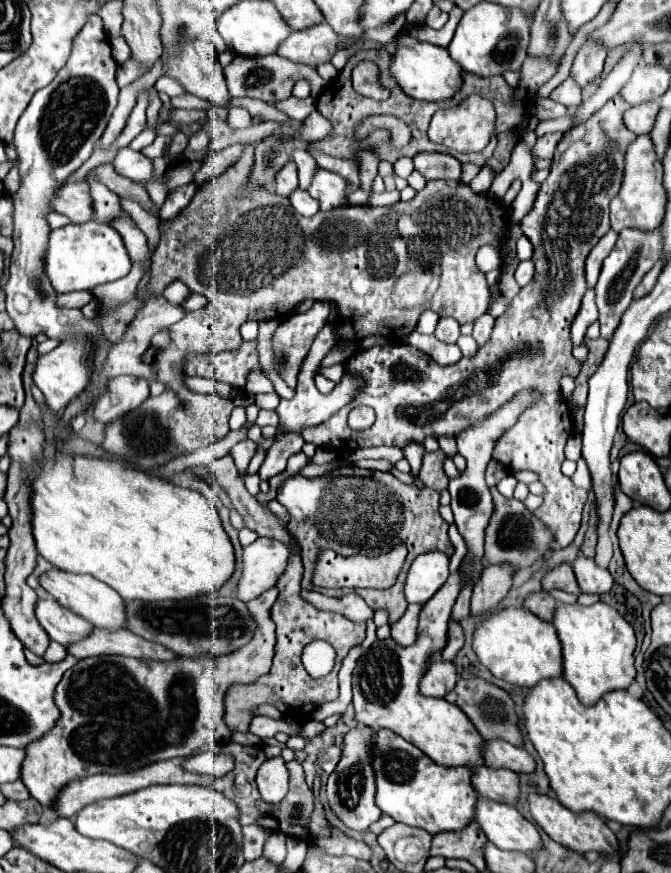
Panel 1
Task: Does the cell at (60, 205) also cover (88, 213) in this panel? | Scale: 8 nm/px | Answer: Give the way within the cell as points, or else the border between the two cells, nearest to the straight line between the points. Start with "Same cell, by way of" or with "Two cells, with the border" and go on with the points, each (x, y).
Same cell, by way of (74, 206)

